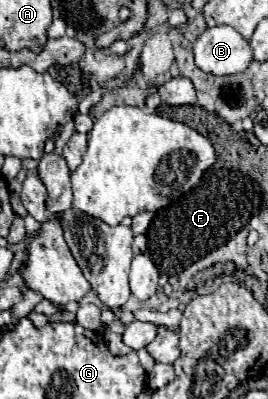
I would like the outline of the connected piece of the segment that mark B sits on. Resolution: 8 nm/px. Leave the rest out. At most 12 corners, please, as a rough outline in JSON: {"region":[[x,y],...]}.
{"region":[[228,25],[194,43],[196,65],[236,75],[252,61],[250,43]]}

